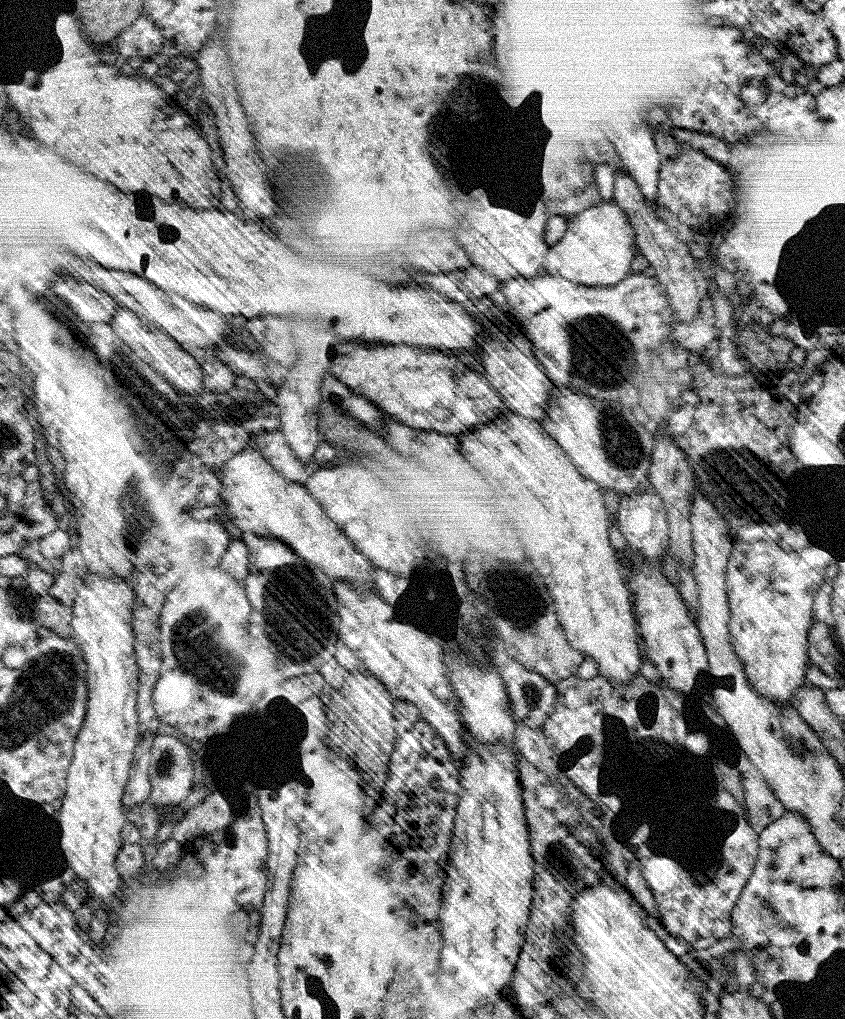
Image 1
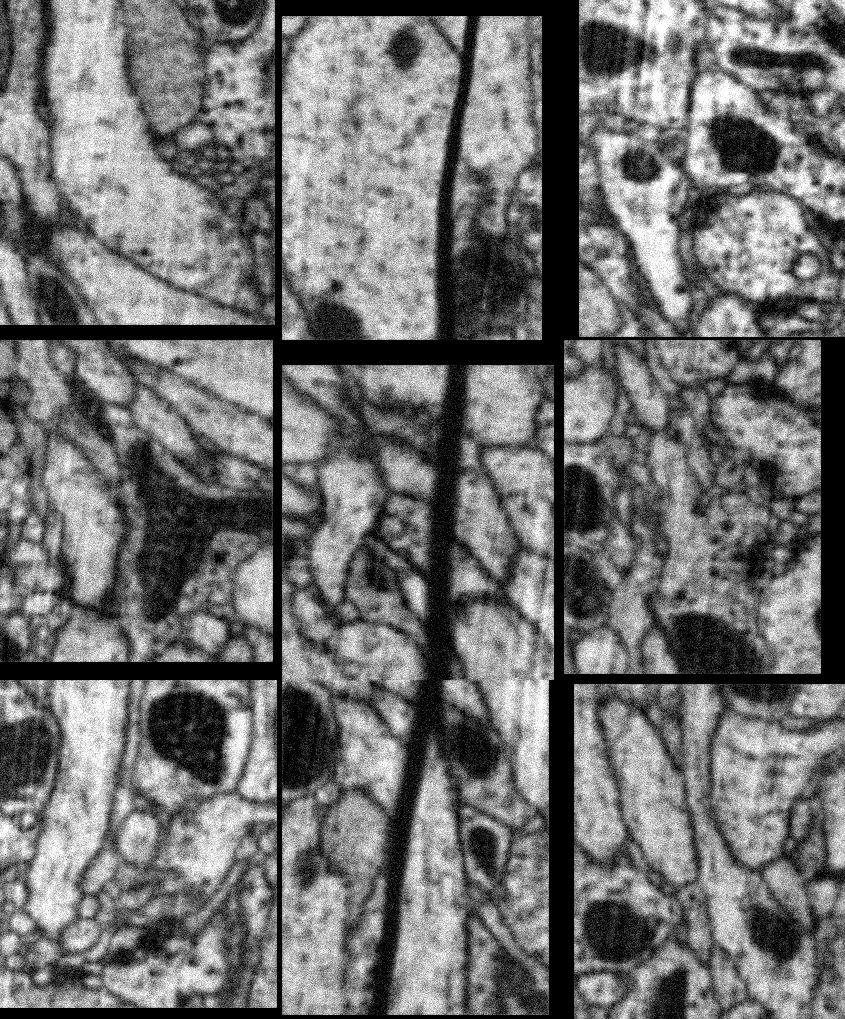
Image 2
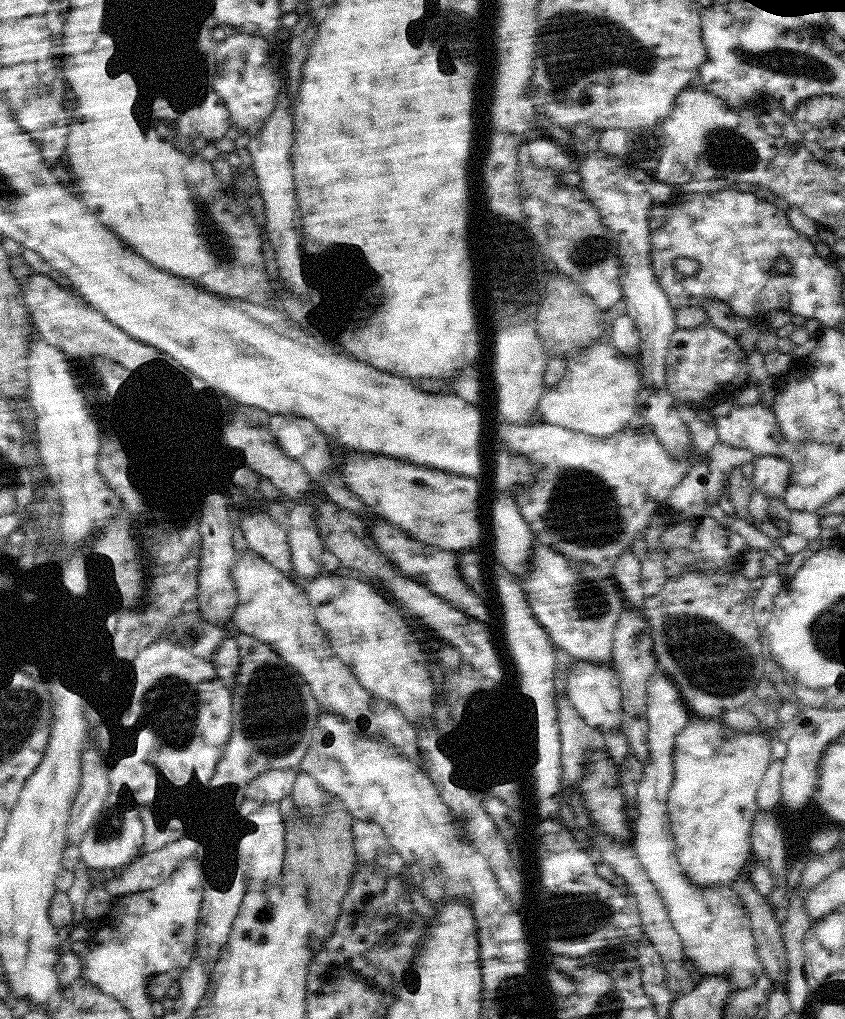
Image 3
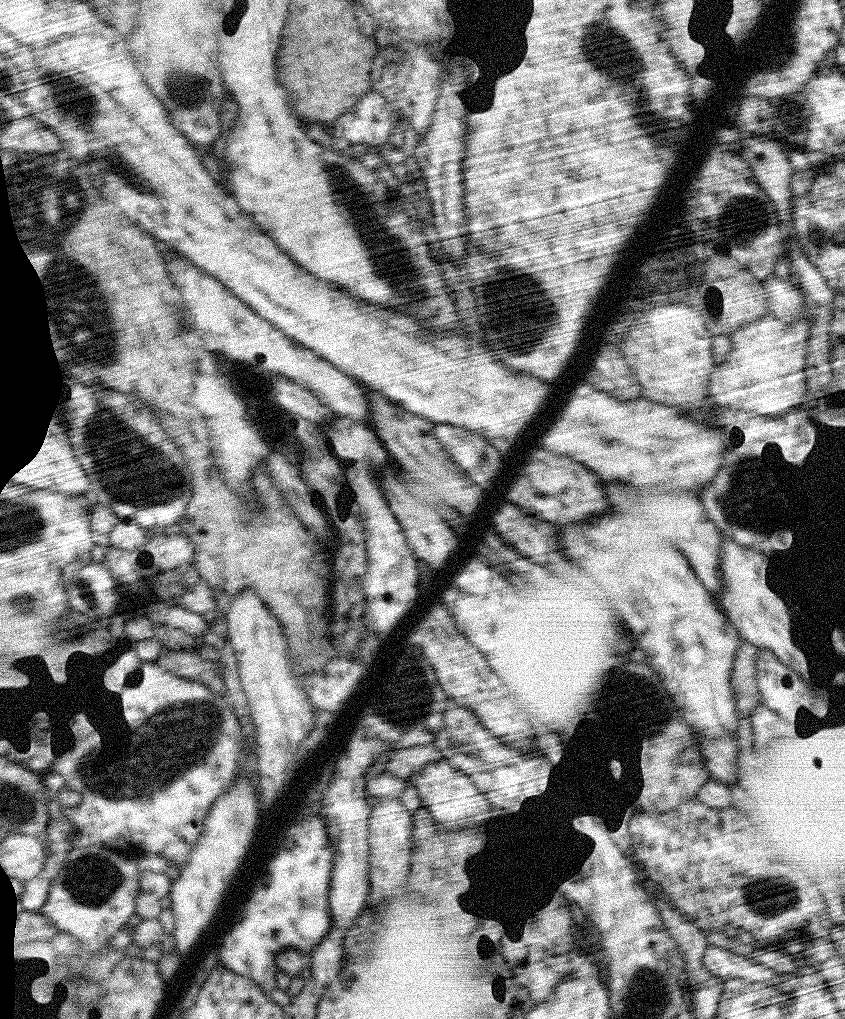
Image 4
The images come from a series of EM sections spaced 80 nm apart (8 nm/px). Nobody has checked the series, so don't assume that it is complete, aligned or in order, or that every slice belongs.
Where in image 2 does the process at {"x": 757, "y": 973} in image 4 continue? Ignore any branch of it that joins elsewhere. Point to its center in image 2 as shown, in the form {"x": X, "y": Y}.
{"x": 602, "y": 988}

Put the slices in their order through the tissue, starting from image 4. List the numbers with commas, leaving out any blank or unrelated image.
4, 3, 1, 2

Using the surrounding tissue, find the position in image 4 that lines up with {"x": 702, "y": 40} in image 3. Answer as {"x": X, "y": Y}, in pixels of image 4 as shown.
{"x": 836, "y": 4}

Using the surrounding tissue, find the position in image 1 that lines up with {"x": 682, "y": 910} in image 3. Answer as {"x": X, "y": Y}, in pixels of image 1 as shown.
{"x": 758, "y": 742}

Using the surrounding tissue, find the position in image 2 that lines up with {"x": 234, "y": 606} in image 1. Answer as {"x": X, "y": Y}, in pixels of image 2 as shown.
{"x": 241, "y": 715}

